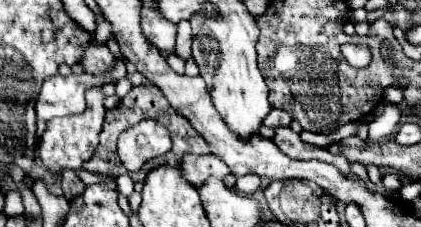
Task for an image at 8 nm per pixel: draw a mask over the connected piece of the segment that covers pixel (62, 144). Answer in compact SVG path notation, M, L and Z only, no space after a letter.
M102 88L88 90L86 92L86 112L76 114L76 116L54 118L48 122L48 128L46 128L44 136L40 138L38 156L42 158L42 162L50 174L60 174L64 170L80 170L82 164L92 158L92 154L98 146L98 136L102 132L102 122L104 122L104 114L106 114L102 102L104 102Z

